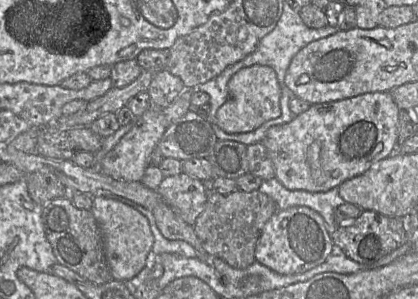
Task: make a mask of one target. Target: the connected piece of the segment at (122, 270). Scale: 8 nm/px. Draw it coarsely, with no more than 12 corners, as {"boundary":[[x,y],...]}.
{"boundary":[[104,196],[91,213],[112,279],[132,279],[154,243],[147,218]]}

